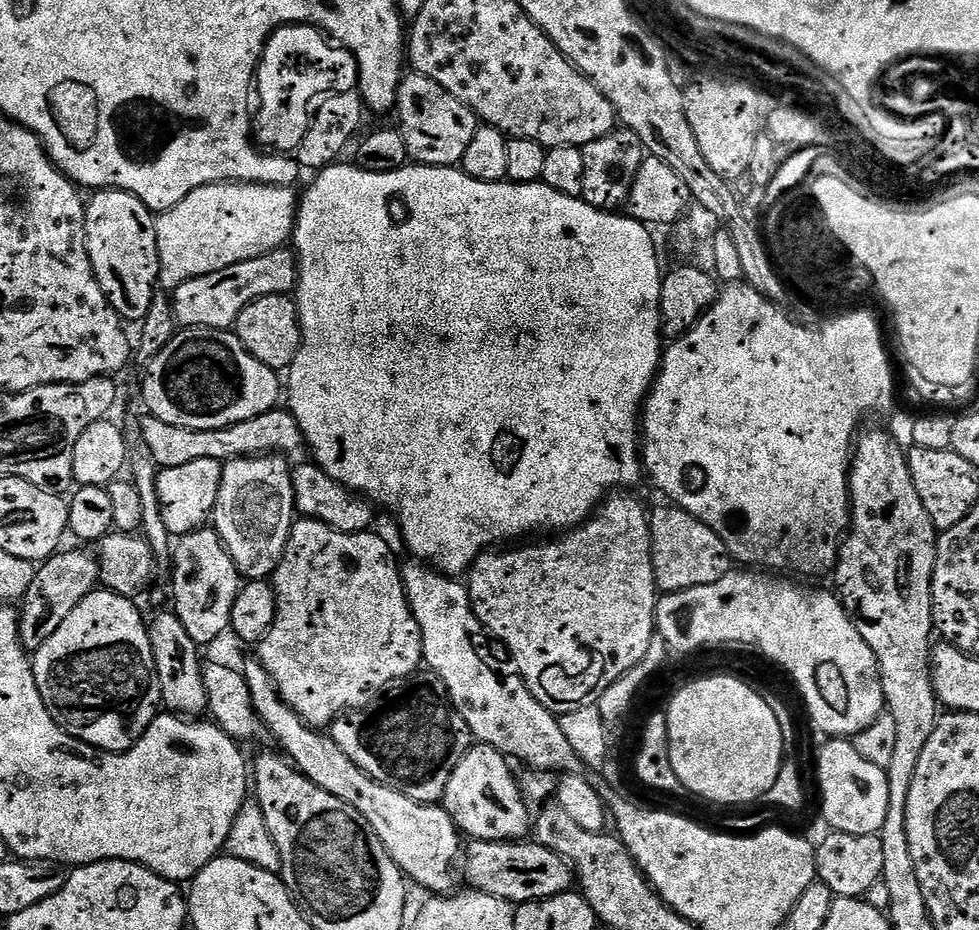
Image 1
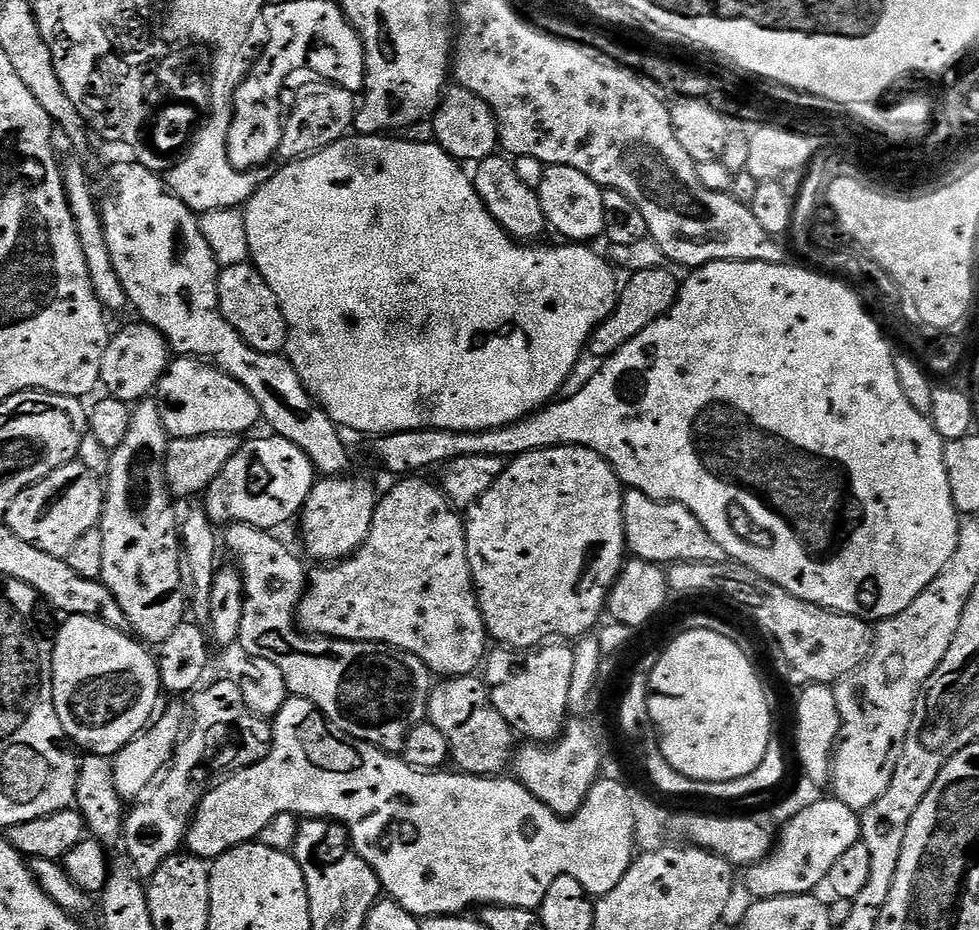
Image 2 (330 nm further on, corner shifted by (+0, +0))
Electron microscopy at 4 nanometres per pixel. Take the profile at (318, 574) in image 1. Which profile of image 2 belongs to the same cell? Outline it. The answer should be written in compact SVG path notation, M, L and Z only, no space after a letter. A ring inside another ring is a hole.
M330 476L317 479L312 492L306 498L304 520L304 544L316 562L339 562L347 560L358 551L370 534L372 519L376 513L378 492L368 480L355 476Z

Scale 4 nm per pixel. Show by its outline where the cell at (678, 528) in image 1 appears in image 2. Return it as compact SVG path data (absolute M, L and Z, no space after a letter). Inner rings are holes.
M628 490L624 493L624 505L622 506L624 515L624 529L626 530L626 542L629 553L637 560L645 560L651 564L661 566L671 566L674 564L722 564L728 560L726 550L706 534L706 526L686 510L686 506L681 504L670 504L667 500L655 500L646 494L635 490Z

